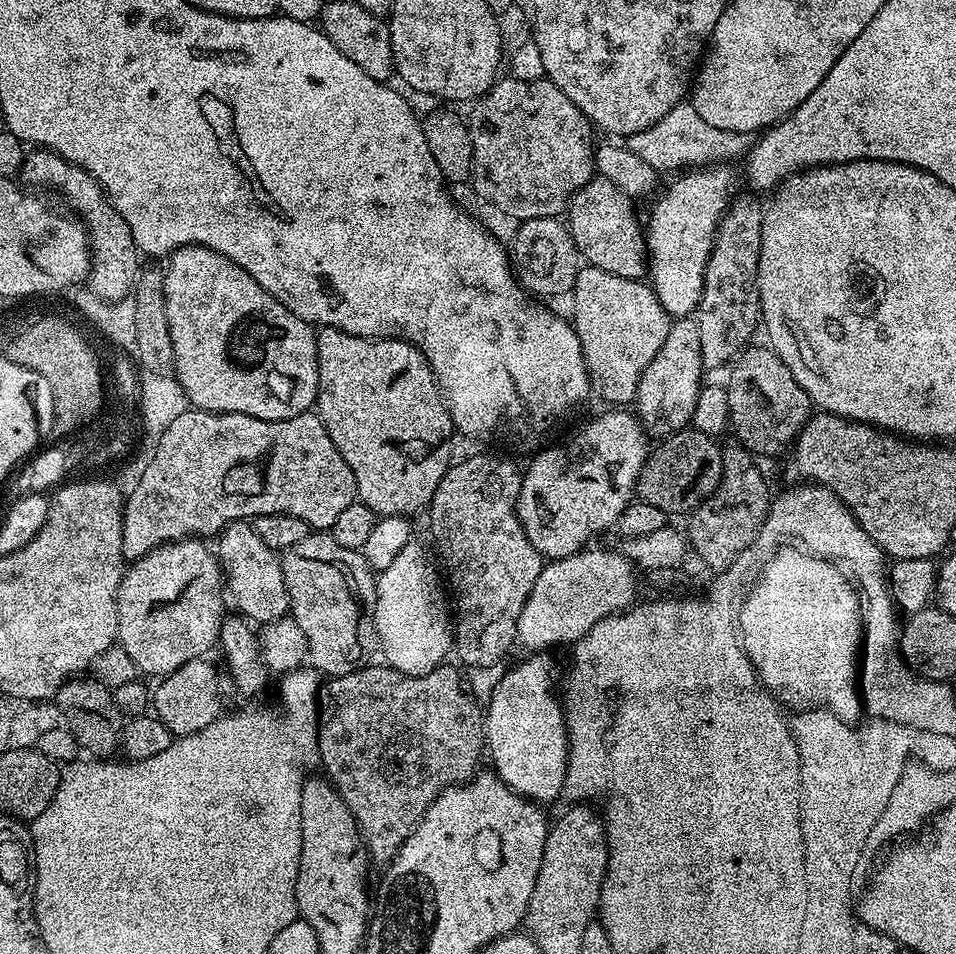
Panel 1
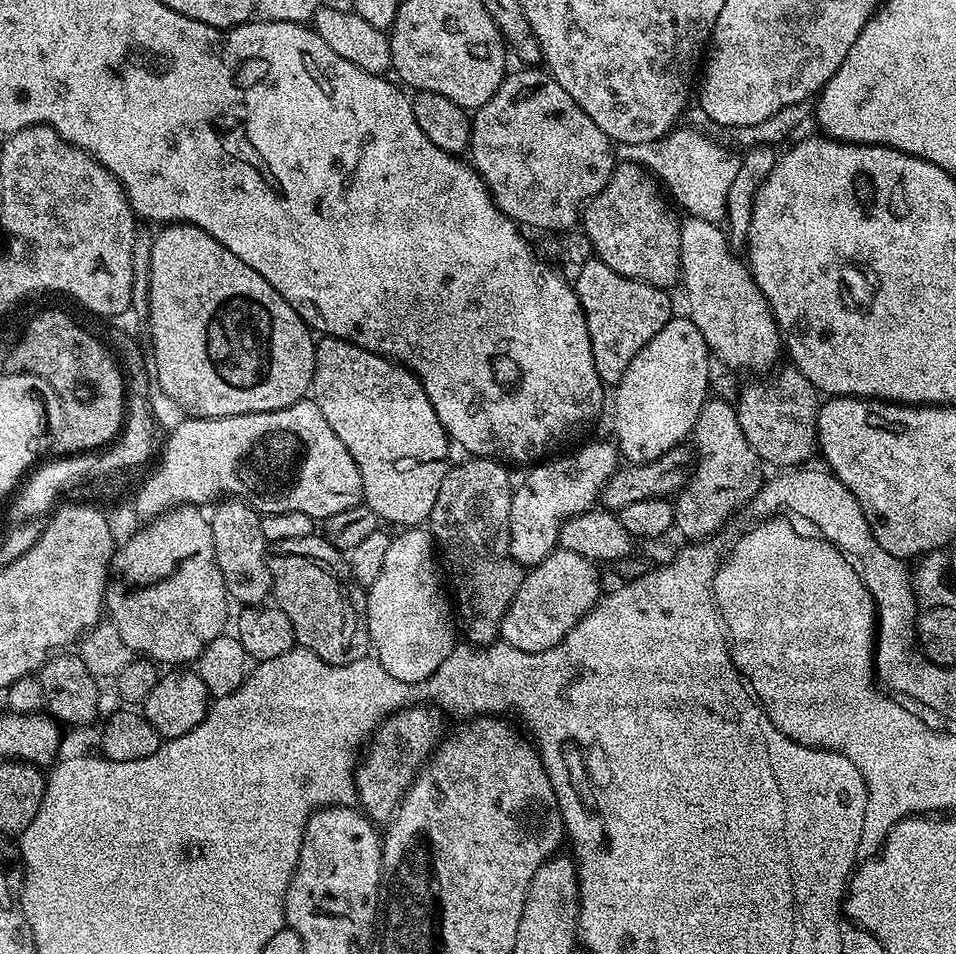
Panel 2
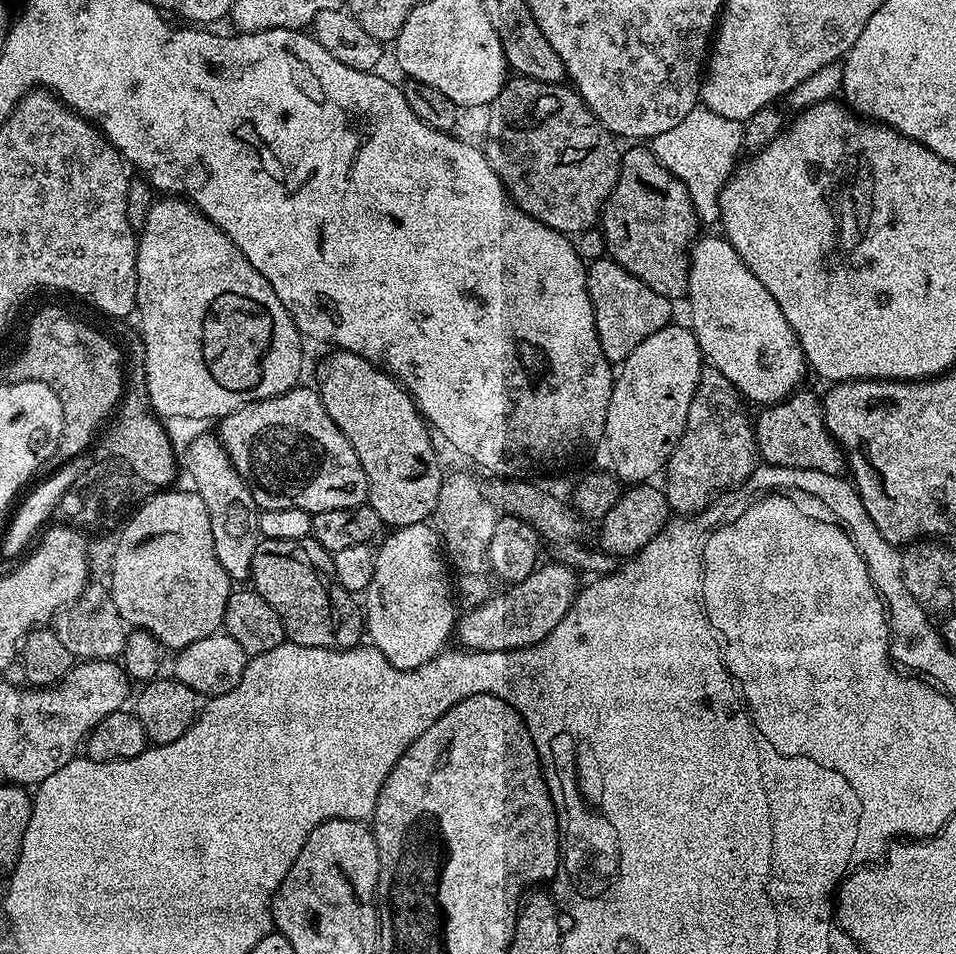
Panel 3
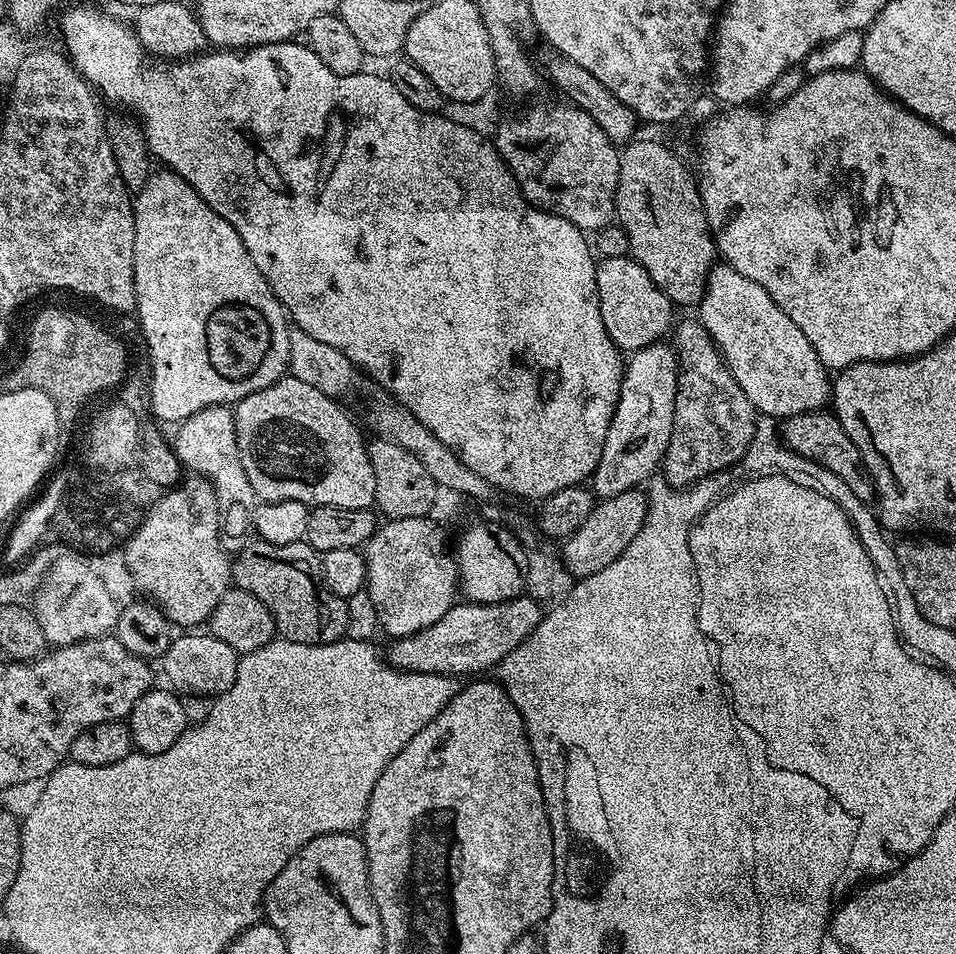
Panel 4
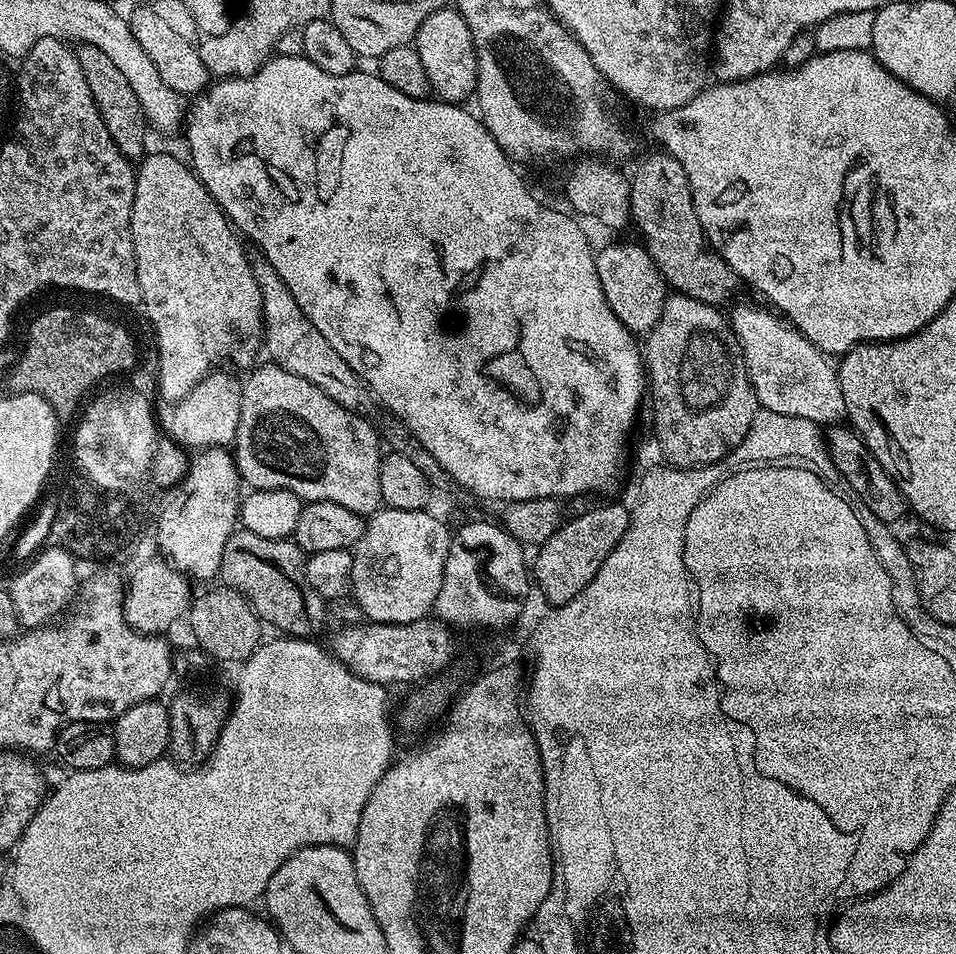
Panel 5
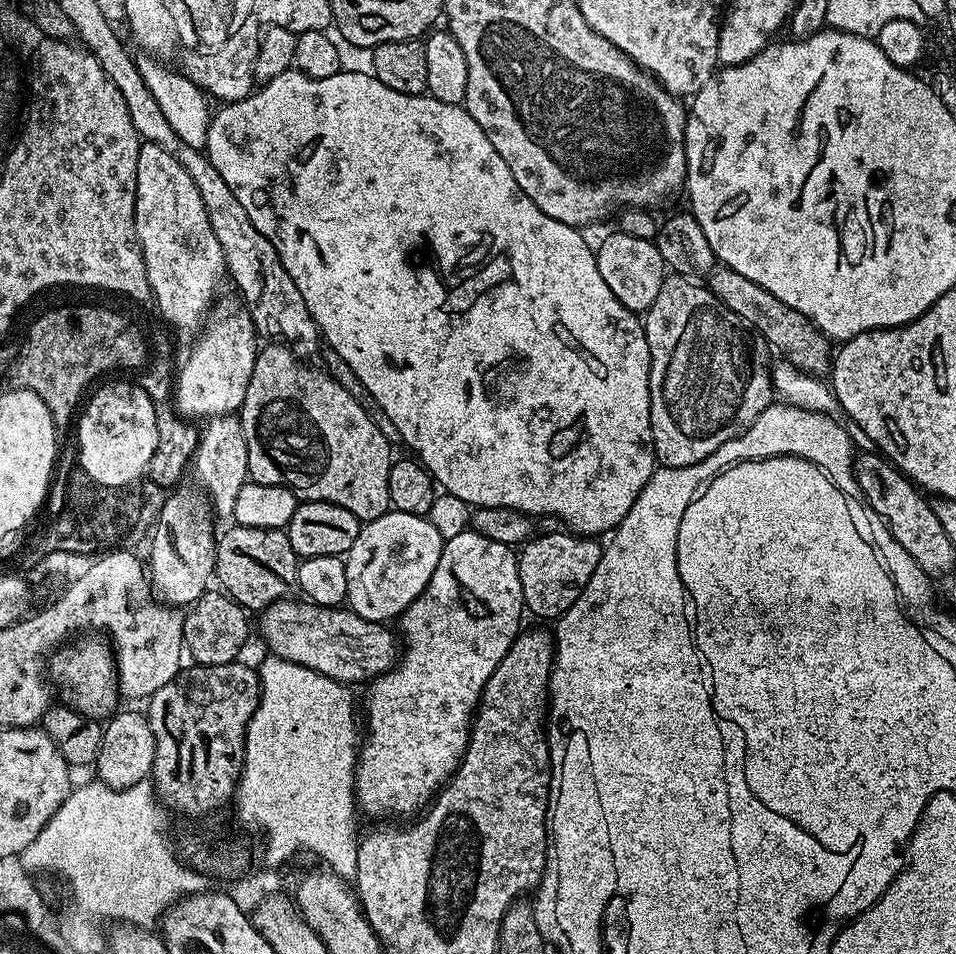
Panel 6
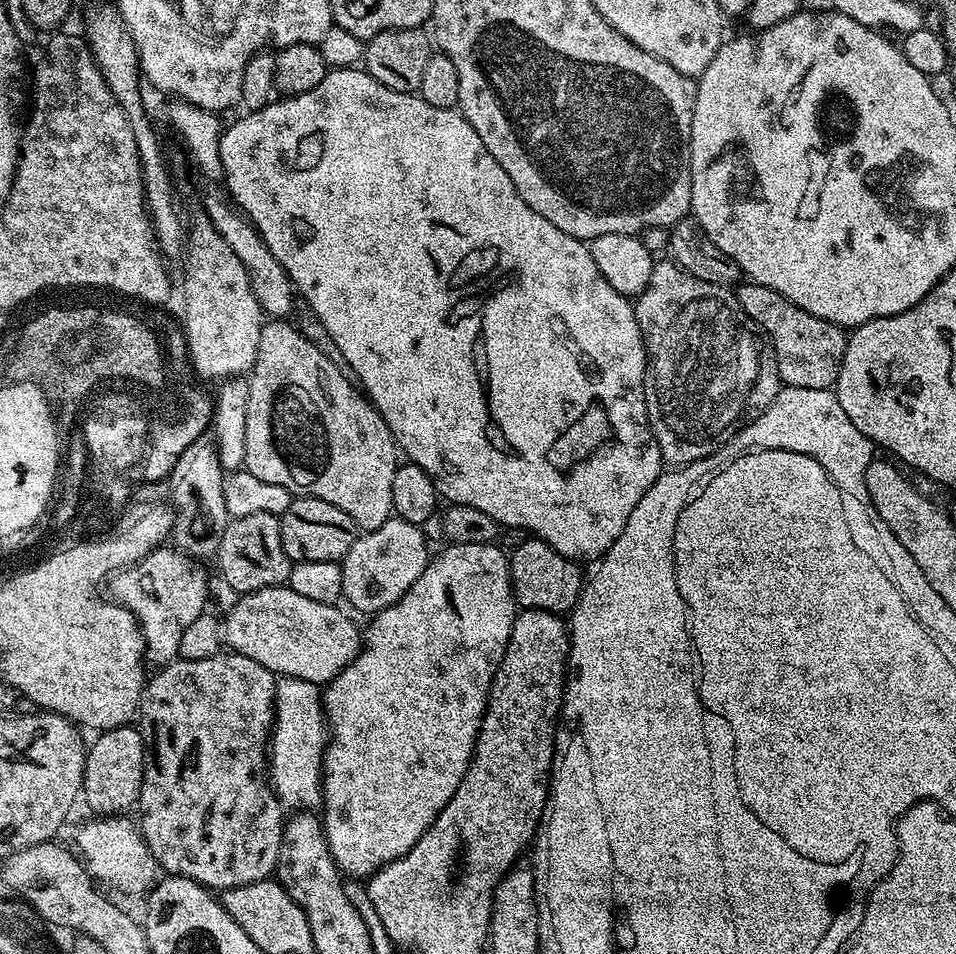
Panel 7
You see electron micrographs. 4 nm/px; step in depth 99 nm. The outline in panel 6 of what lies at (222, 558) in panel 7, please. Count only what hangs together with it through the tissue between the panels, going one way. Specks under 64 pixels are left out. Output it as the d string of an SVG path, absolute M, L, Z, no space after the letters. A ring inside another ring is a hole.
M236 524L219 533L216 541L216 575L219 587L244 609L263 610L274 602L289 599L296 583L298 557L290 546L287 531Z

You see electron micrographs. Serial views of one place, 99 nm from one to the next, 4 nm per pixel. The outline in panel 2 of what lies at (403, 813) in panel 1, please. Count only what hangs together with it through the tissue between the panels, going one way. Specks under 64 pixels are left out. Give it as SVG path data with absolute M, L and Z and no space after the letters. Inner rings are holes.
M435 706L399 708L380 721L356 765L356 797L365 816L377 826L387 825L396 815L400 801L429 756L446 735L445 713Z

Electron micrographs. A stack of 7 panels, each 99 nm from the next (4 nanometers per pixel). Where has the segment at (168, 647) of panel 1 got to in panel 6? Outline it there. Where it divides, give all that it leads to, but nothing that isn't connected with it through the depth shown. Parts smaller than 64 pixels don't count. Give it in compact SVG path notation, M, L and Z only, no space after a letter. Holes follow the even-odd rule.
M239 415L214 416L200 432L200 445L194 457L194 472L200 479L199 487L206 493L215 515L231 517L234 501L238 498L238 490L249 483L248 451L246 450L246 434L240 425Z

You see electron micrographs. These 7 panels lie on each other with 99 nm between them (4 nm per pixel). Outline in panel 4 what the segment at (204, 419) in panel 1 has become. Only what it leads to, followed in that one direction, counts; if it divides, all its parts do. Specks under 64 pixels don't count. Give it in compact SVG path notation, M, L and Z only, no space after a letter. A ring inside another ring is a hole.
M285 374L235 405L242 466L261 501L293 500L317 508L342 506L346 510L375 505L374 466L370 466L368 444L359 426L336 404L322 390Z

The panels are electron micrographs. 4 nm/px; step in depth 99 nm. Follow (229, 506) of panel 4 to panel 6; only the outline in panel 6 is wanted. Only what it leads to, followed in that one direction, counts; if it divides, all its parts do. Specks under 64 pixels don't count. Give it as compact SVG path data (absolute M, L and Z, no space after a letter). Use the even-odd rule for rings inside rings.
M236 304L217 307L207 317L202 331L195 337L196 345L184 369L181 372L179 369L175 377L174 407L185 418L231 416L239 413L246 398L246 386L250 382L258 351L258 333L247 308Z

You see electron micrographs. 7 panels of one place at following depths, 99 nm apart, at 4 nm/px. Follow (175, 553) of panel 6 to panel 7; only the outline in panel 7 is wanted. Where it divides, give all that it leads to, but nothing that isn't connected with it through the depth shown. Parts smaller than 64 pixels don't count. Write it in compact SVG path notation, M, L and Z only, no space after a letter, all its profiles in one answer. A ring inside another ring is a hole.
M202 438L186 446L170 477L170 507L174 513L170 540L177 552L183 552L185 556L191 556L197 562L204 562L207 556L208 559L215 557L230 519L224 493L225 475L215 443L211 439Z

